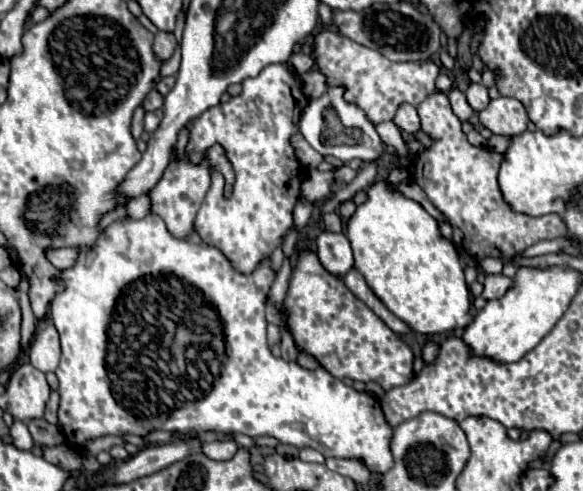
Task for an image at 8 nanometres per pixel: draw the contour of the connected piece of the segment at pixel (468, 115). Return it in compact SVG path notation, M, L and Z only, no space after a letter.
M453 88L447 96L449 96L449 102L451 102L451 110L453 110L453 114L455 114L461 122L467 122L467 120L473 118L475 112L473 112L473 108L467 104L465 94L463 94L461 90Z

